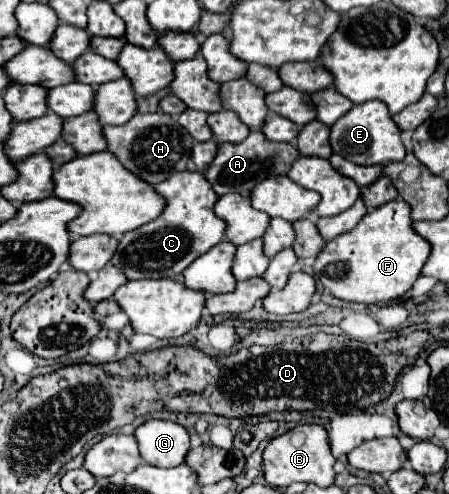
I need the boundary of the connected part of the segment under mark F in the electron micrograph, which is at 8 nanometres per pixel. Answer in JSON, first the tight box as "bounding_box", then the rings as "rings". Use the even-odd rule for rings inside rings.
{"bounding_box":[314,198,430,304],"rings":[[[396,198],[380,208],[370,210],[350,232],[330,240],[316,256],[314,276],[322,286],[344,302],[358,304],[388,304],[404,296],[420,276],[430,244],[410,228],[410,208],[402,198]]]}

